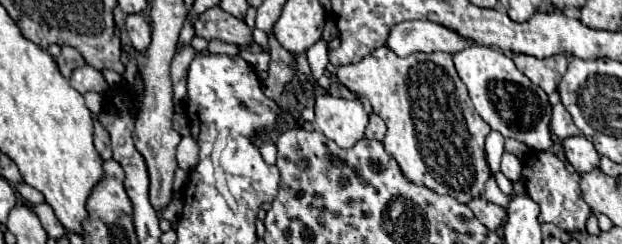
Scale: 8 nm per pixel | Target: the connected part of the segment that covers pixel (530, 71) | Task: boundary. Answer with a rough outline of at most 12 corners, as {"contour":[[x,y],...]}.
{"contour":[[509,52],[515,66],[545,94],[553,94],[569,54],[535,58]]}

